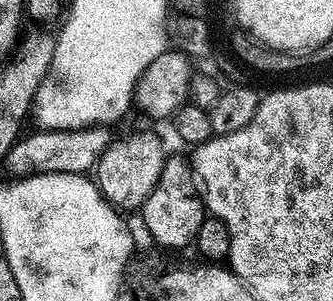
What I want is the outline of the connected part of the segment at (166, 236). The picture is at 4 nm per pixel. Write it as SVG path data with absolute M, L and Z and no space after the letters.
M169 155L162 166L162 174L142 209L144 228L161 244L164 250L184 250L195 241L198 226L202 226L206 205L199 195L192 196L194 177L189 161Z

